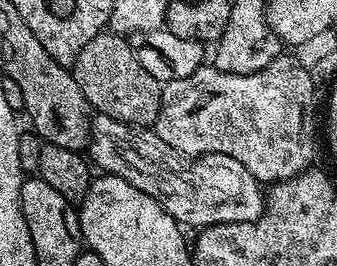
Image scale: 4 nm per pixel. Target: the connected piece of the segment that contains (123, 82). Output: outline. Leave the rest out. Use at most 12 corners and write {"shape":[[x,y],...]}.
{"shape":[[122,35],[93,37],[73,74],[98,114],[150,128],[163,87]]}

